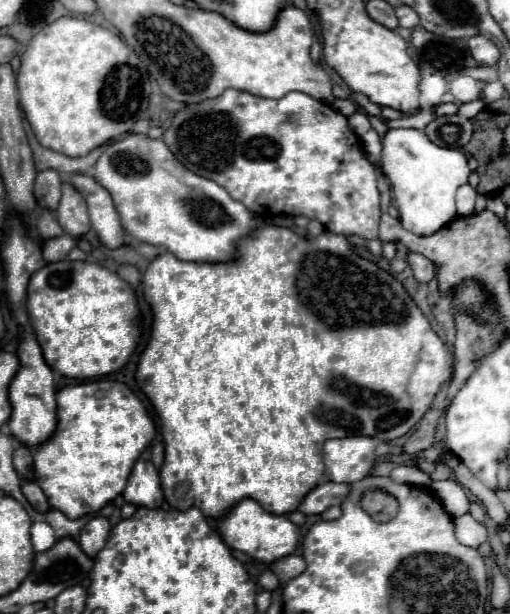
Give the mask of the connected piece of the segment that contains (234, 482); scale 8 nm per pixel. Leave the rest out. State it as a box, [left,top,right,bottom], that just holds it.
[136,225,452,519]

